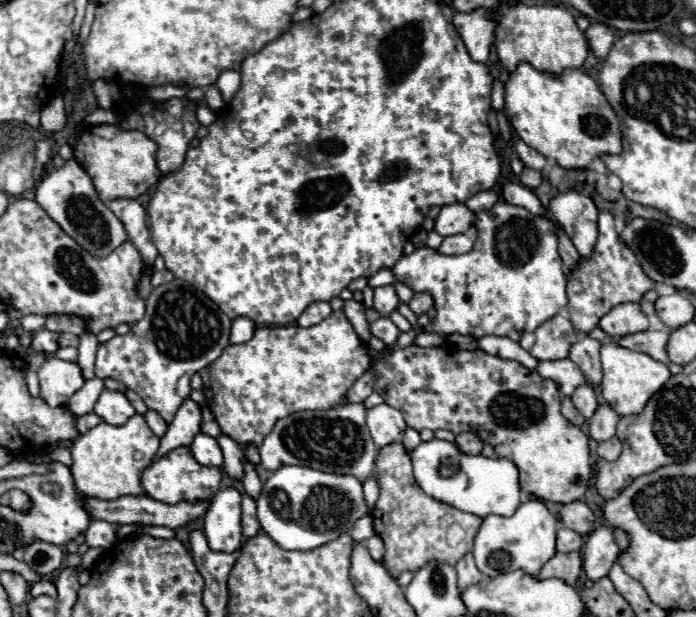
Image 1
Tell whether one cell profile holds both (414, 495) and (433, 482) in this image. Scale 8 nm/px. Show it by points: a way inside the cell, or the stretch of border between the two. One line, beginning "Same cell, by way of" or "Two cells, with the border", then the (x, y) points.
Two cells, with the border (411, 452), (415, 481), (427, 495), (430, 495), (437, 501), (451, 505), (451, 507), (459, 509), (459, 511), (472, 513), (477, 516)

